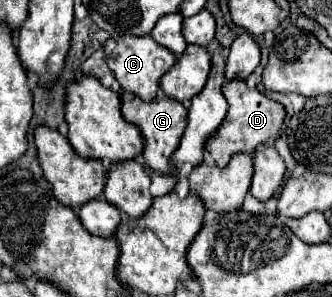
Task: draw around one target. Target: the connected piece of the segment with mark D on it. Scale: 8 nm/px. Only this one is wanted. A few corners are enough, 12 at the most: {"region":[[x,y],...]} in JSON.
{"region":[[227,82],[227,116],[205,142],[217,166],[277,140],[285,108]]}

